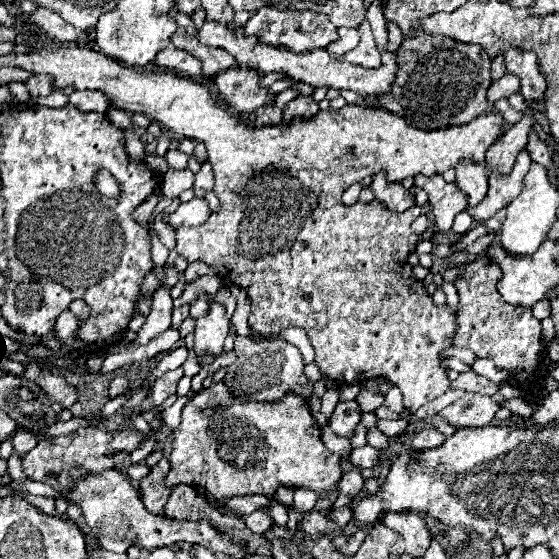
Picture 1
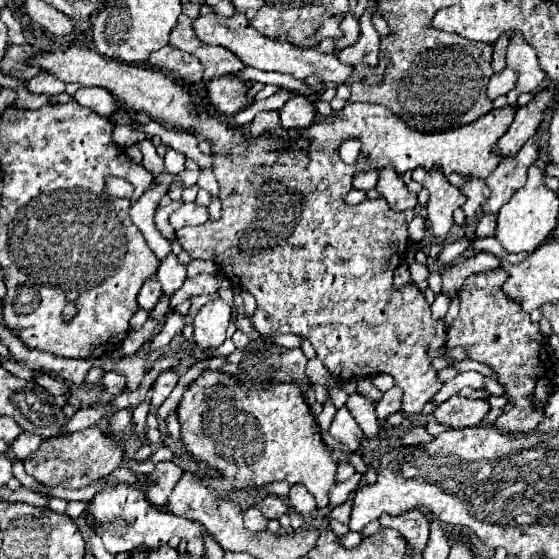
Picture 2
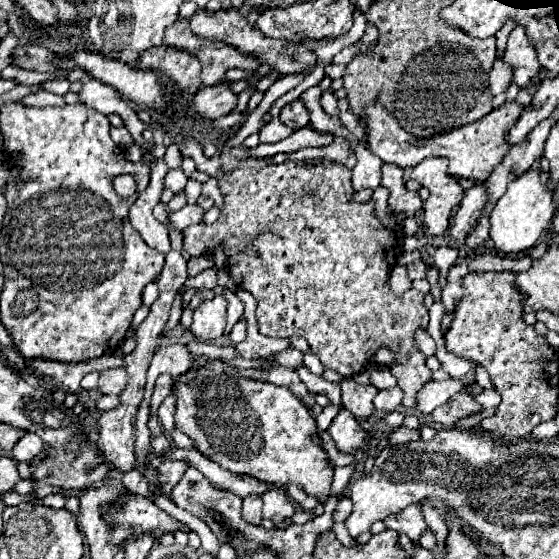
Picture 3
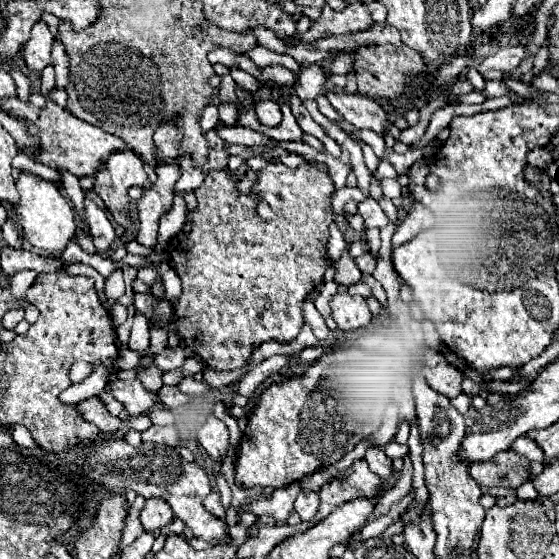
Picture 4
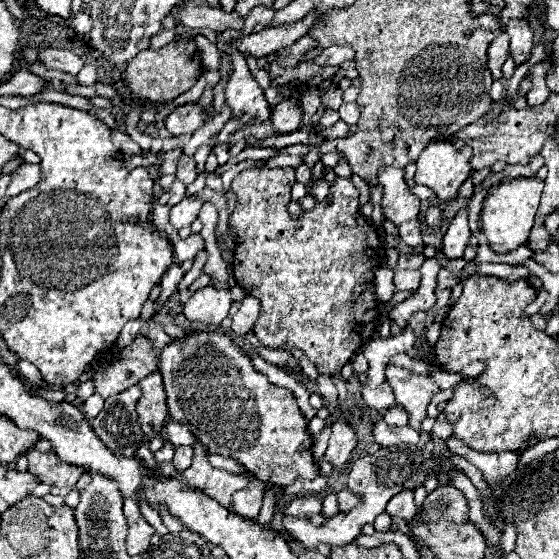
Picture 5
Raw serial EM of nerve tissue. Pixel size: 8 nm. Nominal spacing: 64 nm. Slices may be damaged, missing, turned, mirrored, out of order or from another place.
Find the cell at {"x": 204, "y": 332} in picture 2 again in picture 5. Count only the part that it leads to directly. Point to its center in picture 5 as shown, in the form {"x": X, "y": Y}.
{"x": 209, "y": 305}

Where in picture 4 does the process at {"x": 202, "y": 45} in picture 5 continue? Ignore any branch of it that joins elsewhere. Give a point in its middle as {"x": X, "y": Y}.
{"x": 343, "y": 62}

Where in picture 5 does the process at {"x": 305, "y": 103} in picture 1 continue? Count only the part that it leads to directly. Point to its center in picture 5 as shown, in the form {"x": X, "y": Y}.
{"x": 287, "y": 118}

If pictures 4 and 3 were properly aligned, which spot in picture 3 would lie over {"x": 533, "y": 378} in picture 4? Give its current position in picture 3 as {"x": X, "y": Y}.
{"x": 25, "y": 378}

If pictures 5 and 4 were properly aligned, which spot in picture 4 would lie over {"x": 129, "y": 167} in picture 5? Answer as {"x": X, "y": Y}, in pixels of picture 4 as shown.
{"x": 429, "y": 167}

